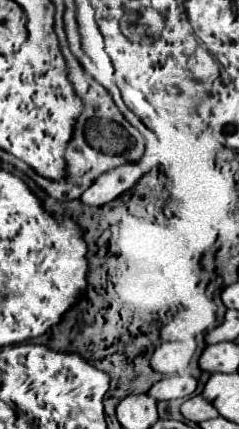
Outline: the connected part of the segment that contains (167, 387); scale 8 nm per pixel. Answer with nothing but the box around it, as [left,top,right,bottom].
[147,376,197,400]

